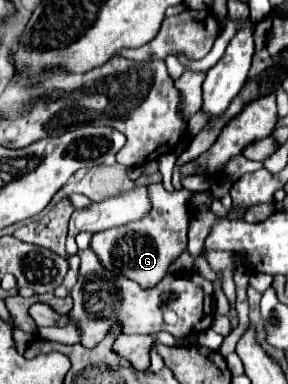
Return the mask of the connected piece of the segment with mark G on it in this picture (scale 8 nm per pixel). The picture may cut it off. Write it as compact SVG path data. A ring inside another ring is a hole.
M158 183L148 185L148 195L152 209L146 217L134 223L126 223L126 227L112 227L100 231L92 237L90 243L92 251L98 255L98 259L102 259L102 267L106 267L106 271L114 271L116 275L134 279L140 287L156 287L168 273L168 267L178 259L178 255L184 253L188 243L188 223L194 215L190 207L194 191L166 191L164 185Z

